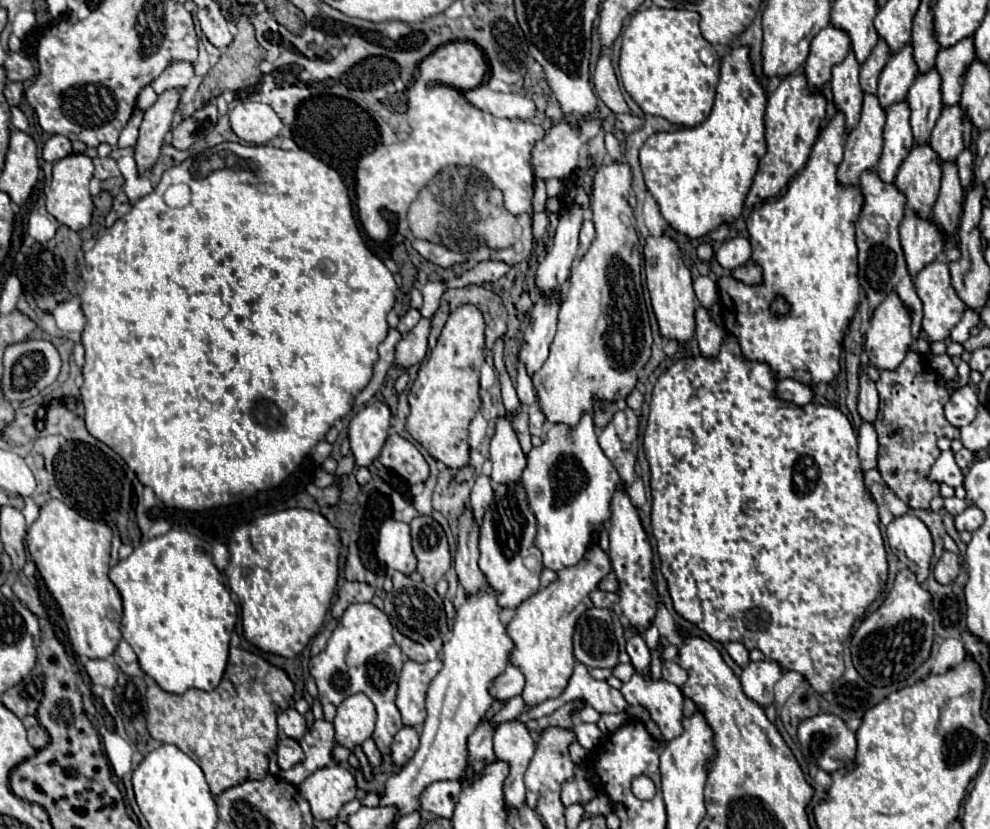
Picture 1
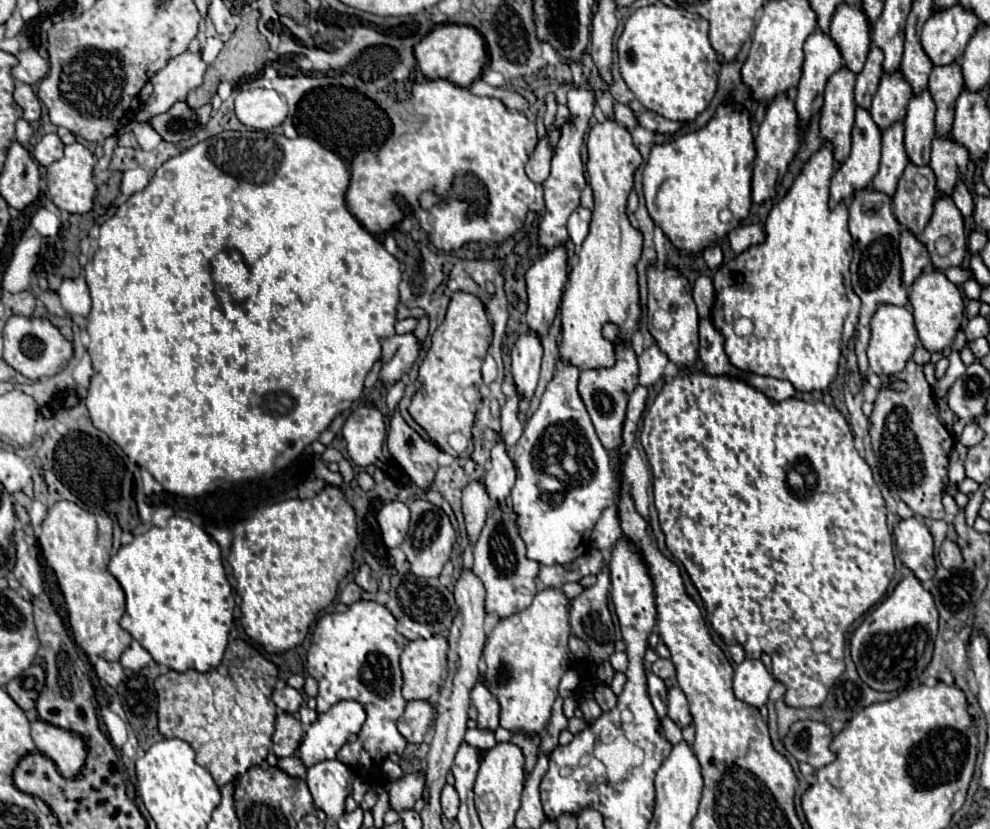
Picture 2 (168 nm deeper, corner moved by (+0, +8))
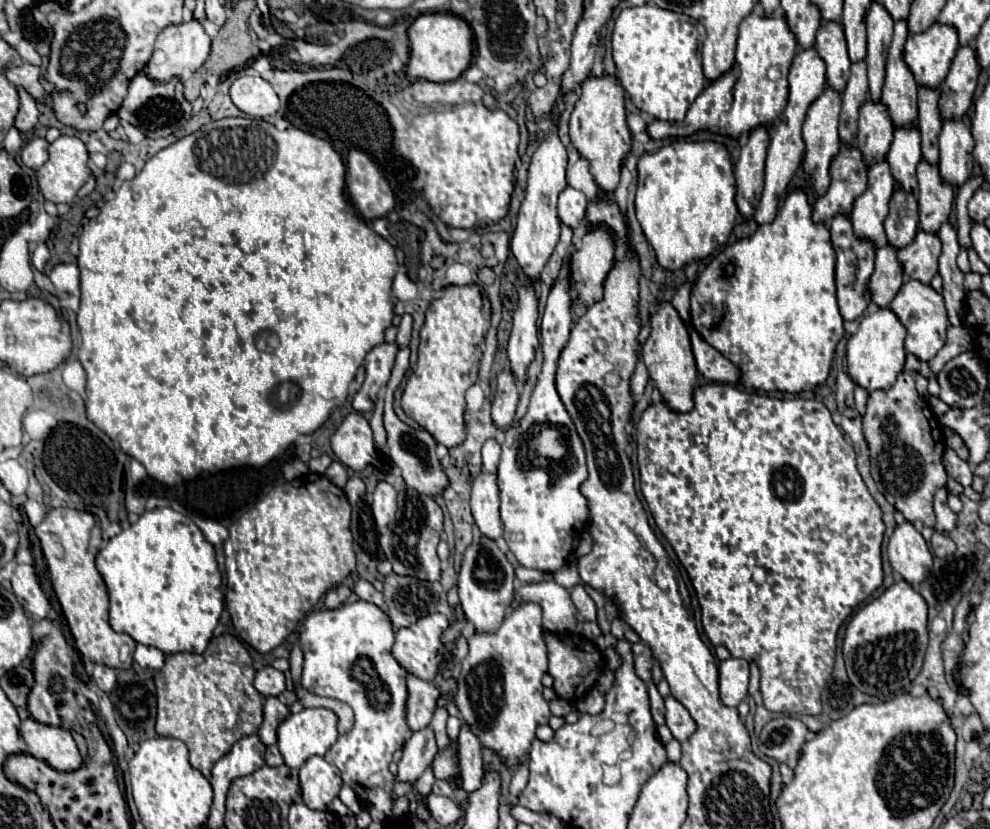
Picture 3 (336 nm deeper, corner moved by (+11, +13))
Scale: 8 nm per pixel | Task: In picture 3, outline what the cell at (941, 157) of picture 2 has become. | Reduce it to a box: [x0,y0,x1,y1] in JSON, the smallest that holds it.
[917,161,955,233]

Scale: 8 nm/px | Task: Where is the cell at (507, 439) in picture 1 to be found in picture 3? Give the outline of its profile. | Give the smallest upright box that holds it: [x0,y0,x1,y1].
[469,471,503,541]

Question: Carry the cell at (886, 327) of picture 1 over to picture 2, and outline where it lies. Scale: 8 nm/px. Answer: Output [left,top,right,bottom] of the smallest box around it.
[868,306,918,376]

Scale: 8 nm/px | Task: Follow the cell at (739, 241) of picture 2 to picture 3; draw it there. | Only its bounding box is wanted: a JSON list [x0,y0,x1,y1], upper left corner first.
[755,49,825,225]

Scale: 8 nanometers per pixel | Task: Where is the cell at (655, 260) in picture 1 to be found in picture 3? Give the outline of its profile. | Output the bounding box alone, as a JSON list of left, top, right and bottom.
[641,303,697,413]

